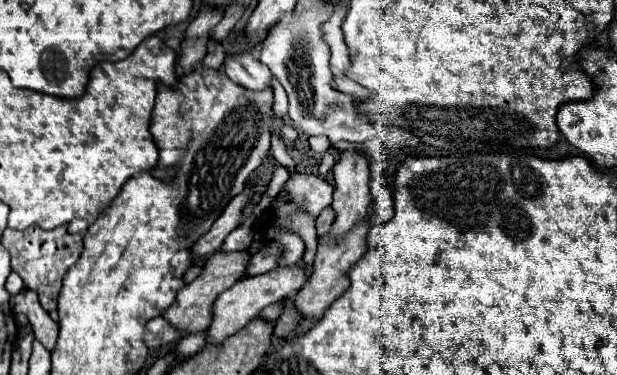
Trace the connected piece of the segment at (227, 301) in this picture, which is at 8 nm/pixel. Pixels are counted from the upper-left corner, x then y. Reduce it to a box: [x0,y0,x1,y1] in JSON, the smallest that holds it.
[205,266,307,346]

